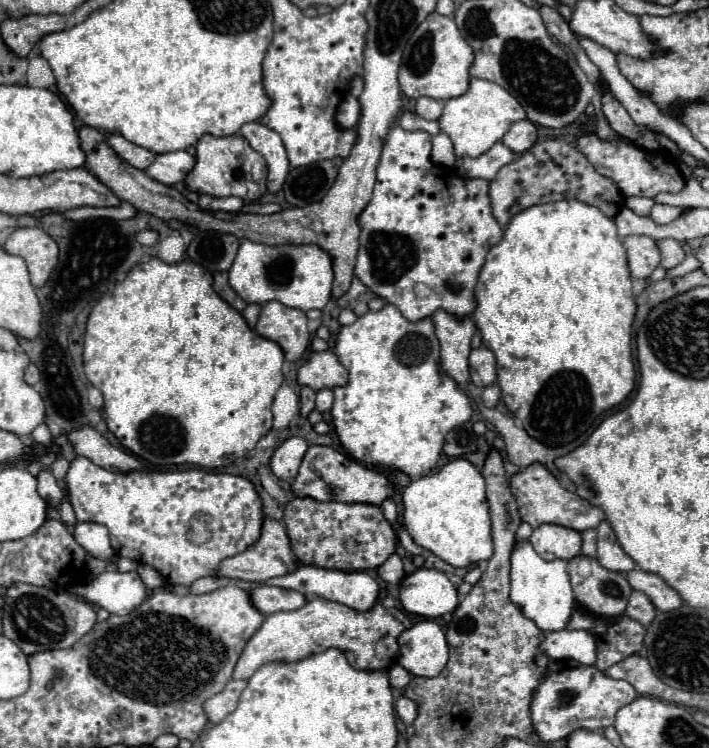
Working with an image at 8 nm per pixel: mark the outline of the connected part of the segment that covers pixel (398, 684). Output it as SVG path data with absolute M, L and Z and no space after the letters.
M394 666L390 672L390 684L394 686L394 688L398 688L398 690L406 690L408 688L408 684L410 684L410 680L412 680L412 676L410 676L410 672L406 672L402 666Z

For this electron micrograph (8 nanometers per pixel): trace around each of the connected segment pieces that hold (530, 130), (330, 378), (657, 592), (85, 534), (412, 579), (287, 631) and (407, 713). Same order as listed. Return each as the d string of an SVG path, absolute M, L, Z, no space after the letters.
M522 120L516 122L502 138L502 142L514 152L514 154L522 154L526 150L530 150L530 146L534 146L538 140L538 130L536 124L532 124L530 120Z
M314 352L310 360L298 370L298 382L312 390L334 390L348 384L348 370L340 364L334 352Z
M636 568L628 572L628 582L634 590L644 592L658 610L674 610L682 604L682 598L658 574L650 574Z
M78 522L74 526L76 542L94 558L110 558L114 554L110 546L110 534L106 526L96 522Z
M418 568L398 584L400 602L406 612L436 618L458 606L458 592L440 570Z
M314 598L298 610L266 614L262 626L254 632L240 654L232 678L248 680L268 662L298 662L312 654L326 652L328 648L342 650L350 666L356 670L388 670L398 658L398 636L410 626L408 616L398 608L384 608L382 604L376 604L368 612L358 612L338 602Z
M400 696L396 700L396 712L398 712L398 718L404 722L404 724L412 724L418 716L418 704L406 696Z

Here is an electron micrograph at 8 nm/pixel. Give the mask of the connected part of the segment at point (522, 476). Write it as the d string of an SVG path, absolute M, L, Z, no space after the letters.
M538 462L516 472L510 478L510 490L518 504L518 514L522 522L530 524L532 528L538 528L542 524L558 524L558 526L566 526L566 528L582 532L588 528L596 528L604 520L604 512L600 508L596 506L590 508L588 500L564 490L558 484L558 480L552 476L552 472L544 464L538 464Z

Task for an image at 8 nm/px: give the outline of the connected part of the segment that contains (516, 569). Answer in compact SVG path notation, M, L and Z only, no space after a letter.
M528 540L518 542L512 552L512 570L510 570L510 600L514 606L522 610L526 618L530 618L540 630L552 632L552 630L562 630L566 628L576 600L572 594L570 578L566 572L566 562L564 560L552 560L546 562L542 560L536 550L530 546Z

